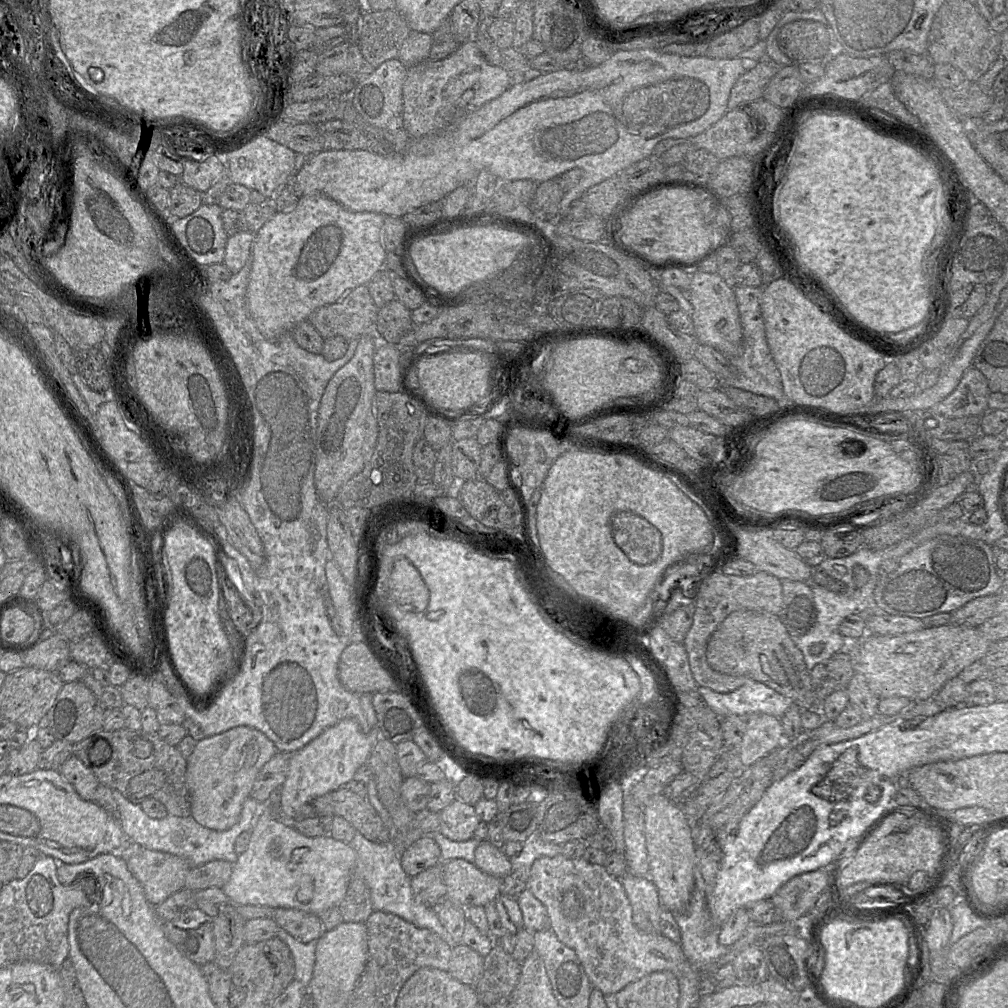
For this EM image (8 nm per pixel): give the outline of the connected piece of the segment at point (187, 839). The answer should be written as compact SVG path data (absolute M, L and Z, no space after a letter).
M113 790L112 794L118 804L118 820L129 843L175 855L187 861L192 867L199 867L214 860L234 864L239 856L235 852L237 837L242 832L252 831L262 806L265 806L249 796L243 803L239 821L228 830L216 831L200 825L191 815L187 817L168 815L163 819L151 818L143 811L141 805L133 804L119 791Z

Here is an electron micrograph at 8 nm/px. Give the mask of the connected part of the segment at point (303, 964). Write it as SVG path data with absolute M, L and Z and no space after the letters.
M278 926L277 936L291 951L295 964L295 981L308 986L314 971L317 941L301 943Z

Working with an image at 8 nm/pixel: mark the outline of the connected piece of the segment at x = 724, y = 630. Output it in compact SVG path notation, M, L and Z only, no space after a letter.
M757 611L730 613L710 637L706 659L714 671L761 682L790 698L800 709L816 707L816 694L803 654L778 615Z

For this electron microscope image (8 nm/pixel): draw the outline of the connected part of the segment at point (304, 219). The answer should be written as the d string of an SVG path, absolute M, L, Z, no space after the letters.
M324 194L301 196L297 207L290 213L276 212L255 234L253 242L253 262L247 287L247 307L256 327L267 340L277 340L283 333L292 332L293 328L302 321L308 320L309 315L316 309L333 304L348 292L360 285L367 285L373 276L385 267L387 252L382 243L382 227L385 215L375 212L353 212Z

